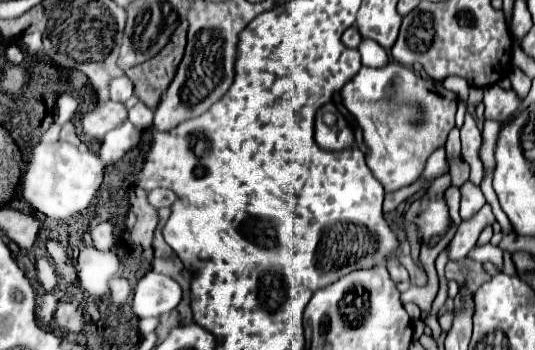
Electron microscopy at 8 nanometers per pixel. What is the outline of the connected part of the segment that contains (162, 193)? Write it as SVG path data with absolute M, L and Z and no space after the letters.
M152 190L152 192L148 192L148 202L156 208L170 206L174 200L176 200L176 194L172 190Z

